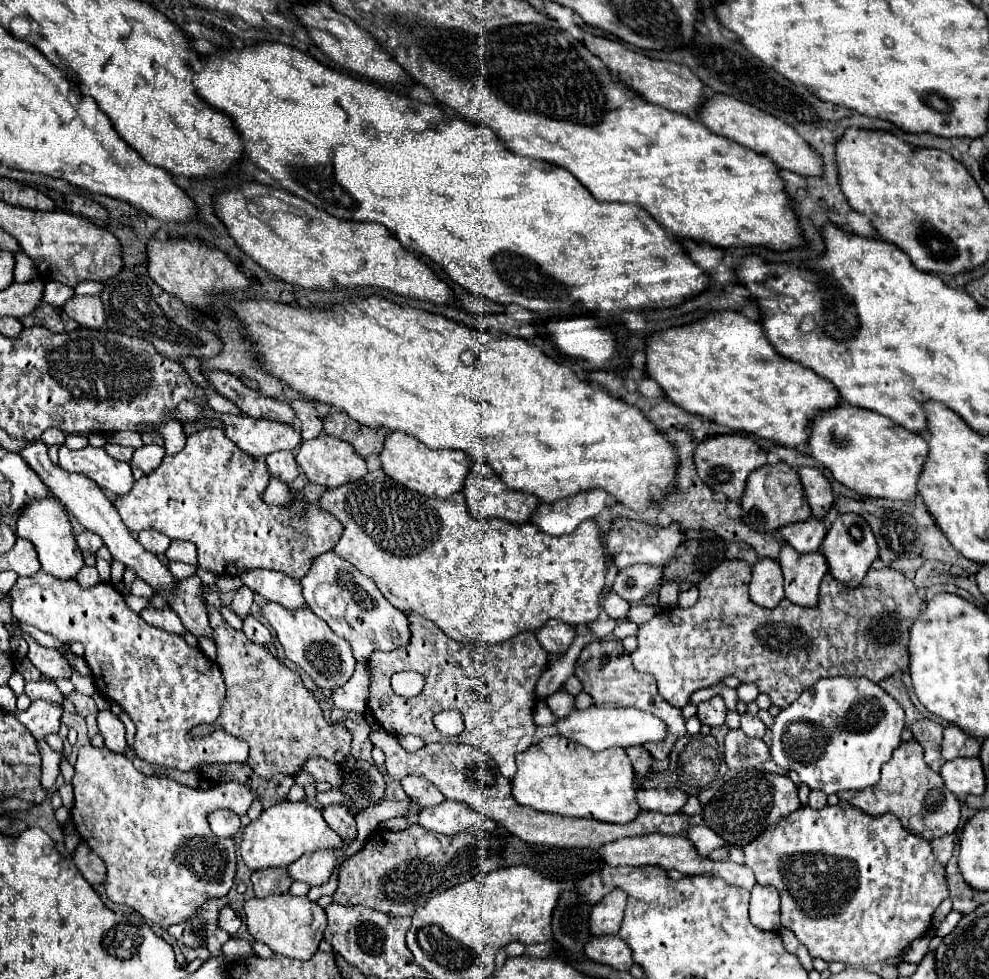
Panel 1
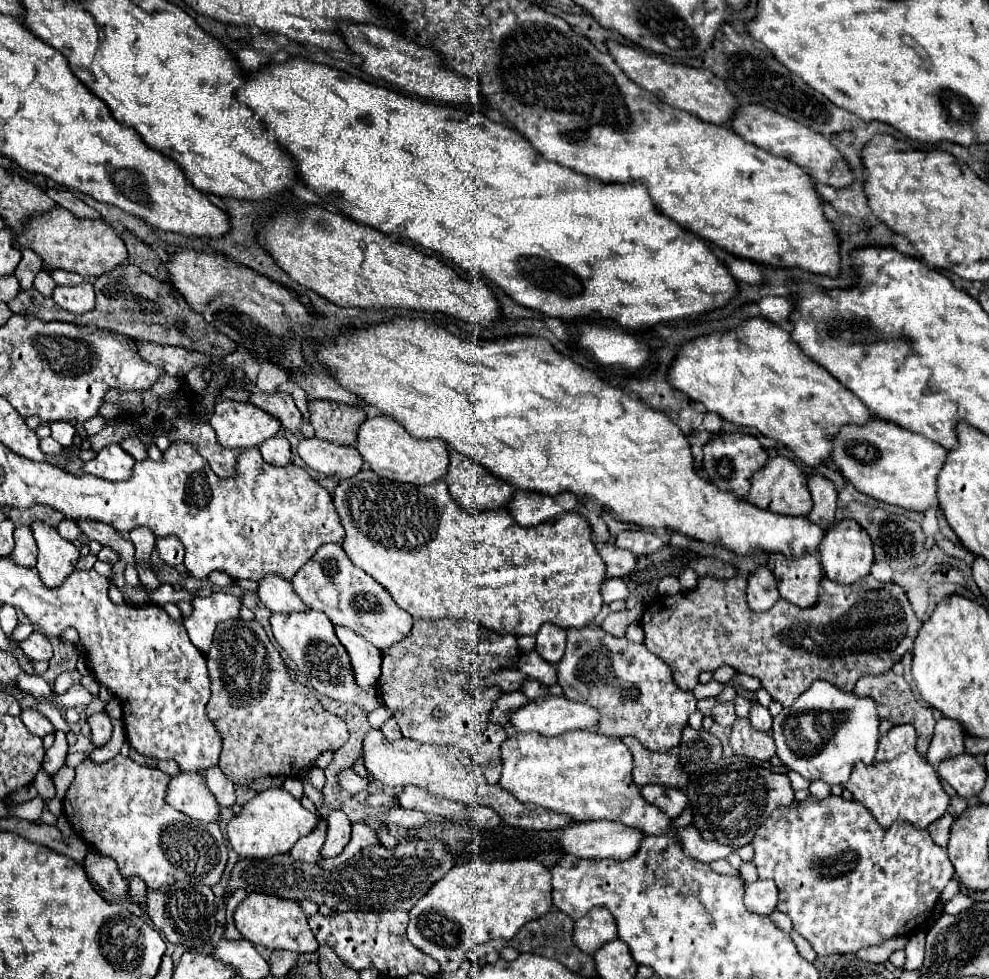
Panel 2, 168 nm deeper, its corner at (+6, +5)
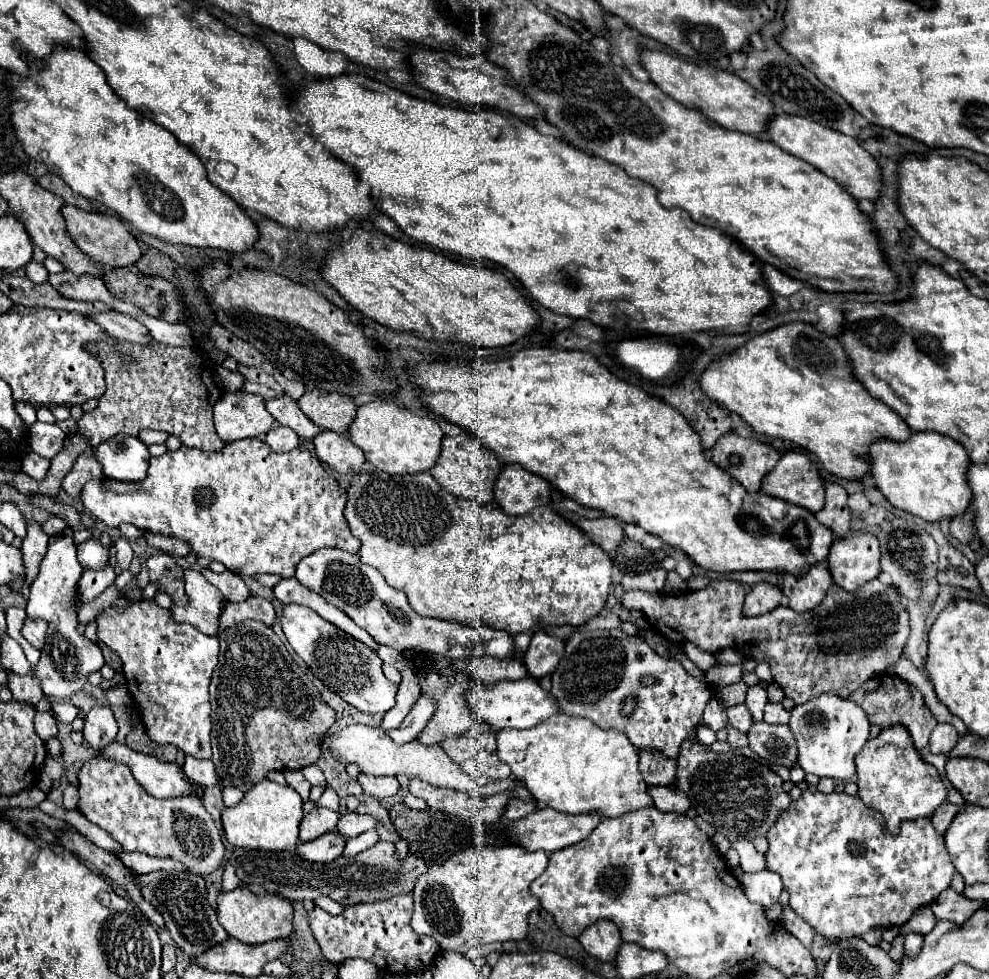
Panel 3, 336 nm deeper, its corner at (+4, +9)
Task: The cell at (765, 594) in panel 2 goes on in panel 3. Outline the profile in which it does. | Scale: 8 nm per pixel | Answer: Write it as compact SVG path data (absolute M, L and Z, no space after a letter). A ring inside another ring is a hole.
M757 583L751 587L751 591L745 597L745 605L743 605L743 613L747 617L757 617L763 613L773 611L779 603L781 603L781 589L769 583Z

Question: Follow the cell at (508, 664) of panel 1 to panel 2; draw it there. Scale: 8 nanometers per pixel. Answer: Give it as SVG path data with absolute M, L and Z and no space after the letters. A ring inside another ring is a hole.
M465 619L415 621L411 633L403 641L383 651L383 673L377 687L385 707L395 711L395 721L403 737L429 745L453 745L467 751L473 763L485 773L487 781L497 783L501 775L499 747L507 733L501 725L491 723L487 715L501 695L501 689L491 687L479 697L473 697L465 687L473 675L487 677L499 669L513 669L515 655L517 637L489 631L481 623ZM435 707L443 711L441 719L433 717Z

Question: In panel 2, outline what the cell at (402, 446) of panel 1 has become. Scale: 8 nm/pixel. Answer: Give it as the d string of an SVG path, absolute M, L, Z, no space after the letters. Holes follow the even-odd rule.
M387 415L369 417L359 425L357 451L369 463L369 467L391 481L403 481L413 485L427 485L445 477L449 465L447 445L441 439L417 439L407 433L407 429Z

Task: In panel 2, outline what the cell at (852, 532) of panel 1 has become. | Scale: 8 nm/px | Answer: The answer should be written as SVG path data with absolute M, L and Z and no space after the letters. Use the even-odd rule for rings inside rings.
M843 519L839 523L835 523L823 537L821 545L819 545L819 559L823 565L823 571L827 575L827 579L835 581L835 583L855 583L859 579L863 579L865 575L869 575L871 565L873 565L873 543L867 535L867 531L863 531L863 527L857 521L851 519Z

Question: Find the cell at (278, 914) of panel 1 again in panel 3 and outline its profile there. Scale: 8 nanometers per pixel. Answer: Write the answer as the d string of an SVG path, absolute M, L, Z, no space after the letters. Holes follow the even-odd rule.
M239 887L229 893L219 895L219 923L227 931L229 937L235 937L247 945L265 943L273 939L291 939L295 935L293 929L293 903L277 897L277 895L255 895L245 887Z

